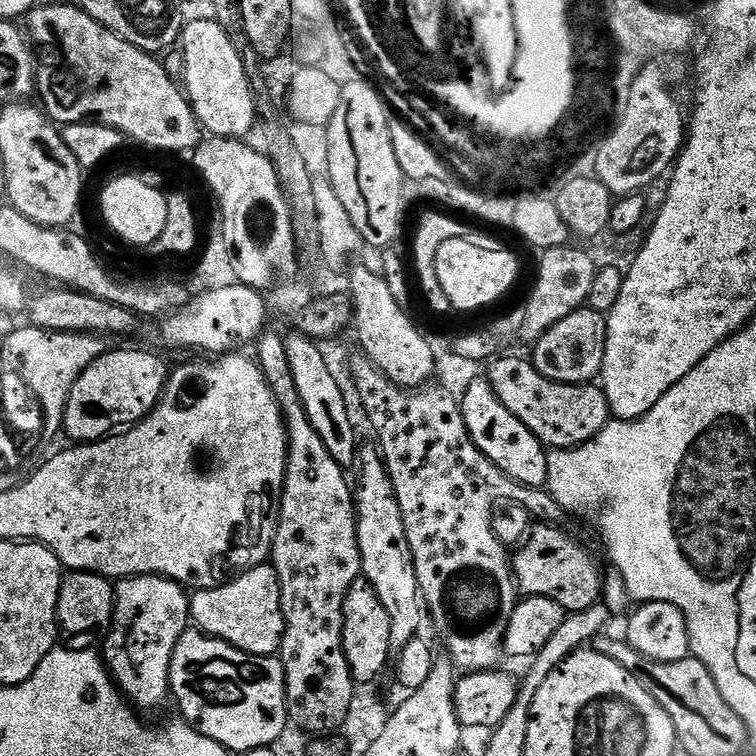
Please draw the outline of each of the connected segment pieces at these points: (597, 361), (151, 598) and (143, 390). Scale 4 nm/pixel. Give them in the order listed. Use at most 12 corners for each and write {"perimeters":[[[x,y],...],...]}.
{"perimeters":[[[585,306],[546,330],[530,359],[554,382],[600,375],[605,313]],[[166,576],[115,581],[102,659],[137,709],[170,700],[190,596]],[[136,348],[105,352],[66,406],[69,441],[139,424],[169,365]]]}

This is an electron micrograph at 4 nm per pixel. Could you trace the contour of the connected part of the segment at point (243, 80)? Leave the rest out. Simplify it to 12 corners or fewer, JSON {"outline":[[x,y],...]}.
{"outline":[[187,21],[182,88],[212,138],[247,137],[254,94],[226,30]]}

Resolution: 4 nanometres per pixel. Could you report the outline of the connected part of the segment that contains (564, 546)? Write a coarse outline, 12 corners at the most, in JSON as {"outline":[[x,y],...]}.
{"outline":[[560,526],[533,527],[511,557],[525,597],[565,613],[601,603],[602,571]]}

